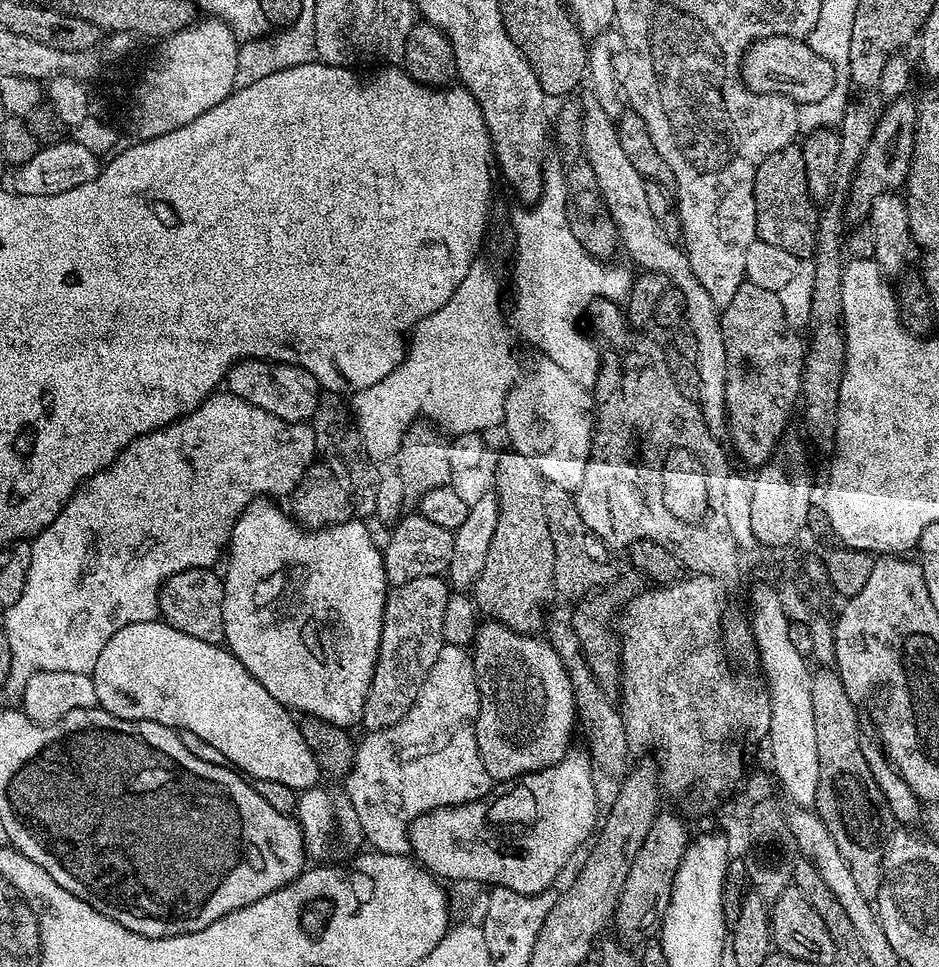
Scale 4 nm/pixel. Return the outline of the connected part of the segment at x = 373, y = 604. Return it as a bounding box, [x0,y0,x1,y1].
[222,498,389,726]

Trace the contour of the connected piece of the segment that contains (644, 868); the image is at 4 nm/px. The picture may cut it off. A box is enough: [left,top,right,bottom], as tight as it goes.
[614,811,690,946]

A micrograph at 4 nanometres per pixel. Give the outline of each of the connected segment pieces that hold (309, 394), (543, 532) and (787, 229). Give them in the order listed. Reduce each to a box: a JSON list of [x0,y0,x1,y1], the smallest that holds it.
[[226,360,322,424],[474,450,554,633],[754,142,817,262]]

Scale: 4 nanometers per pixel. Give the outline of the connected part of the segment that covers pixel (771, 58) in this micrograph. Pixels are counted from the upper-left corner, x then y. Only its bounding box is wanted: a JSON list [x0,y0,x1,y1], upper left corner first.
[740,35,838,106]

